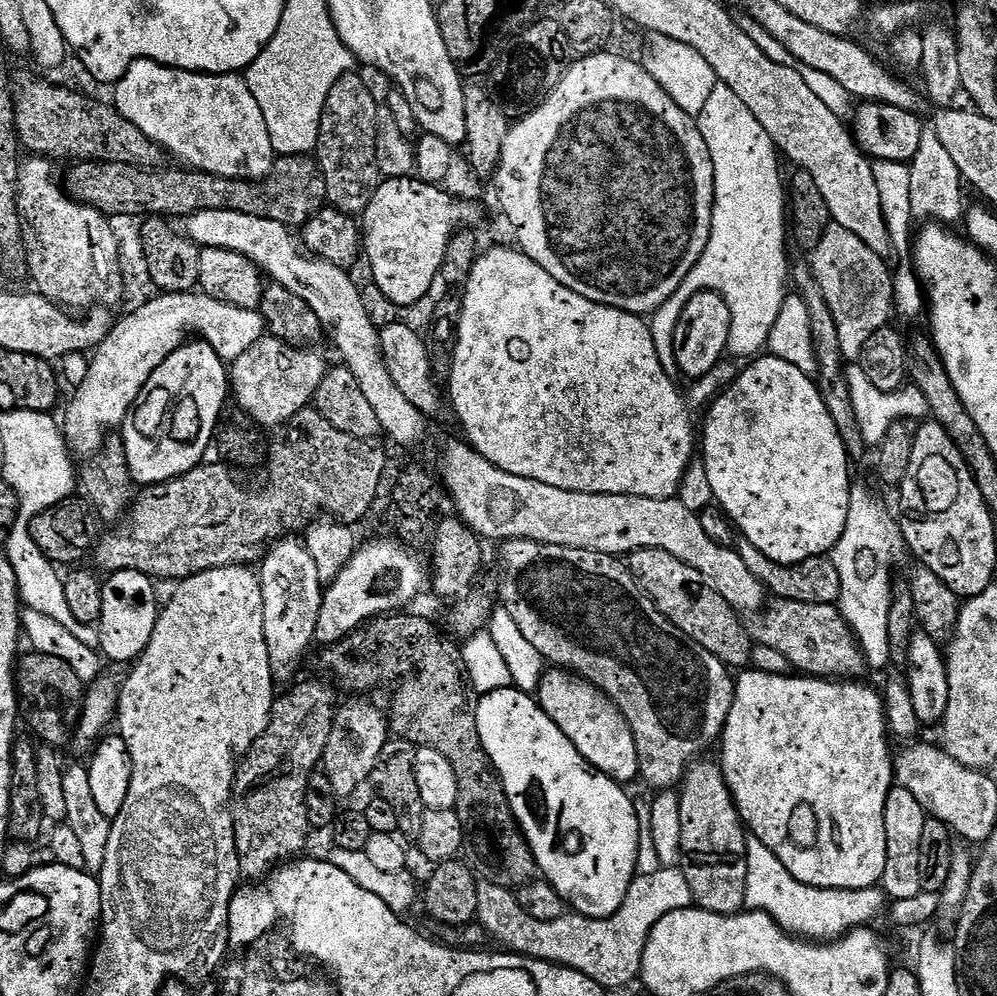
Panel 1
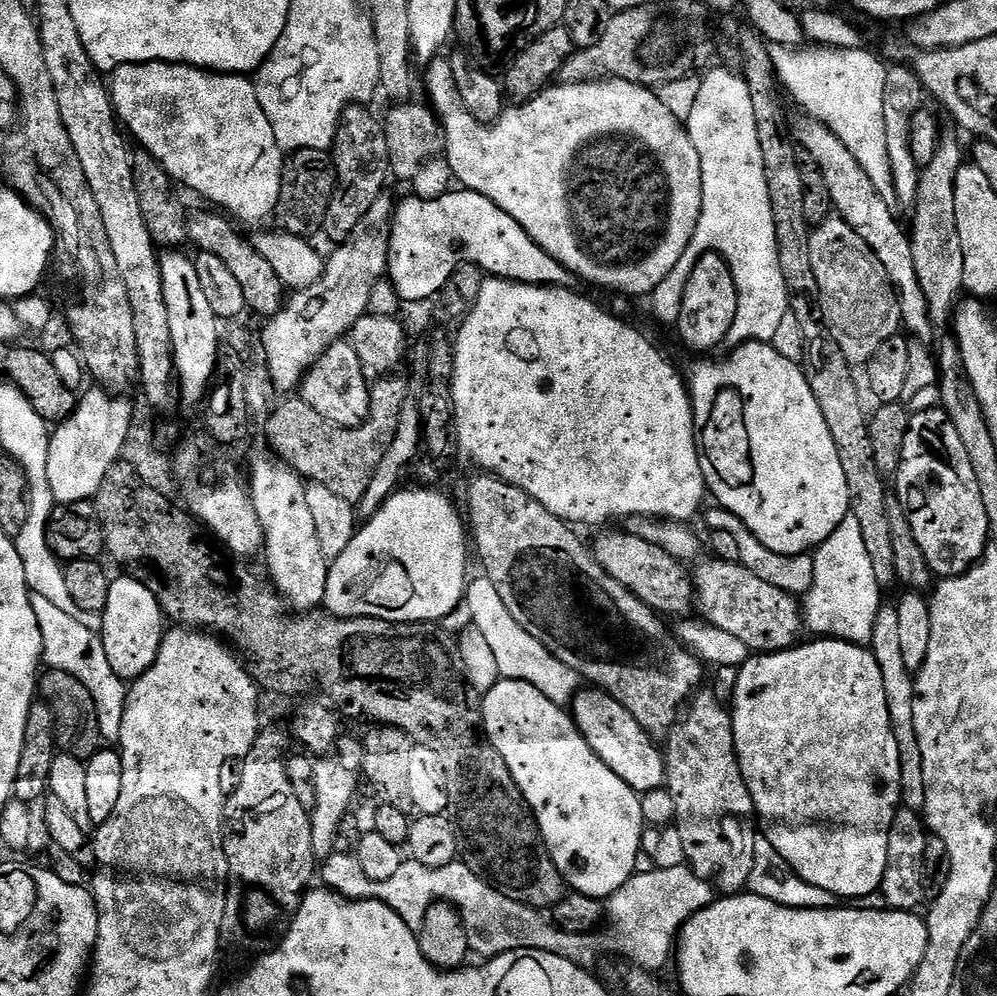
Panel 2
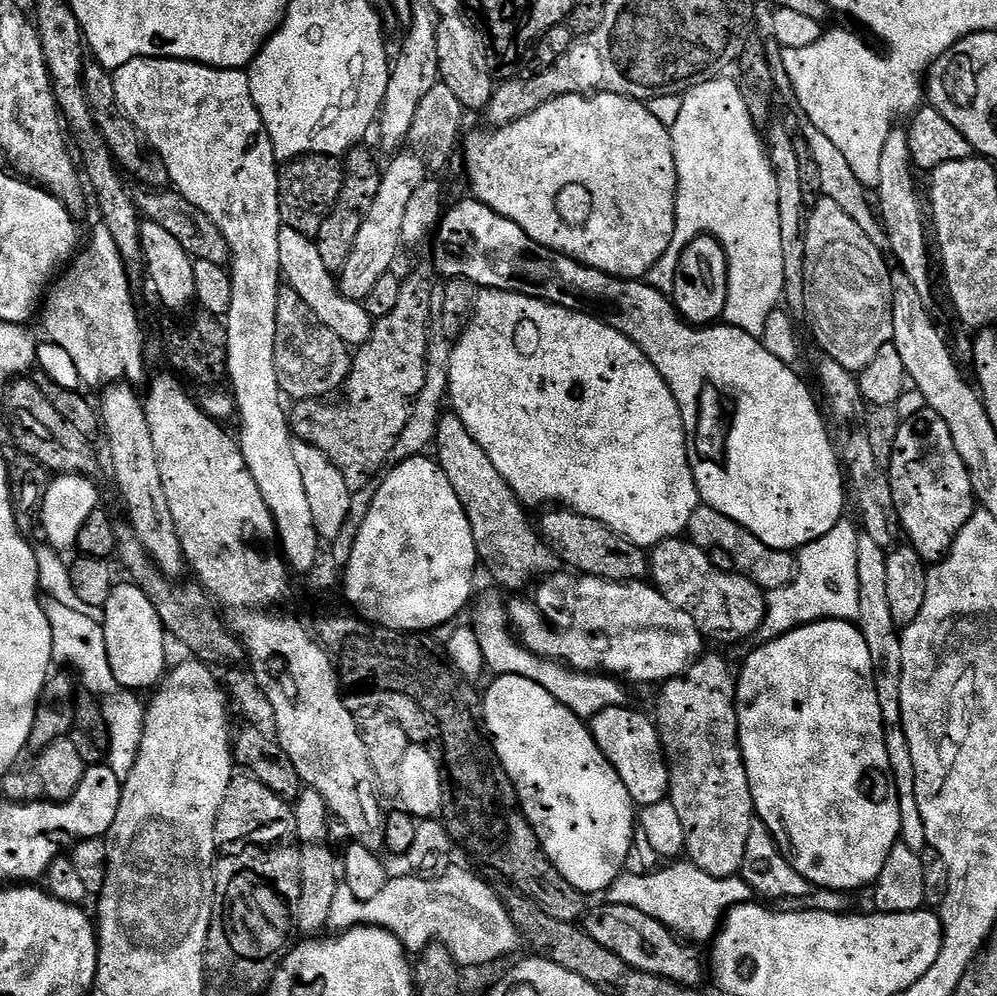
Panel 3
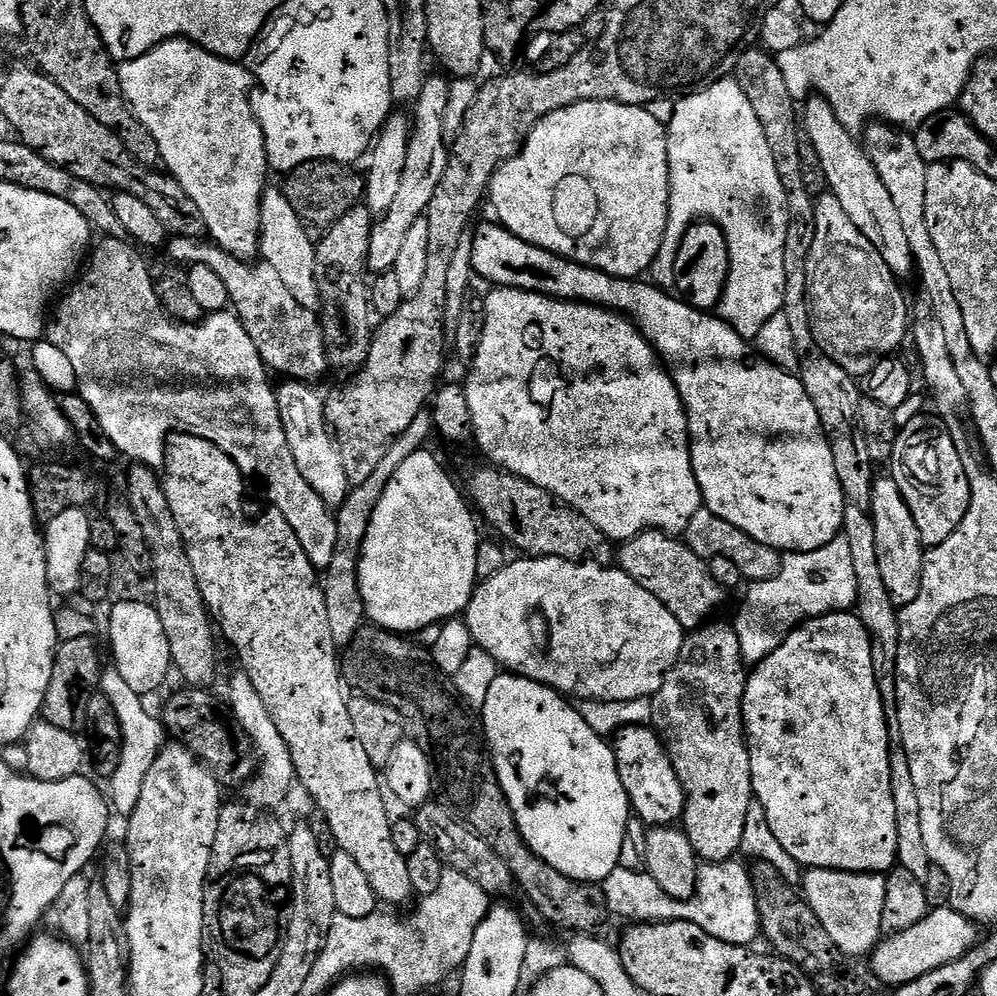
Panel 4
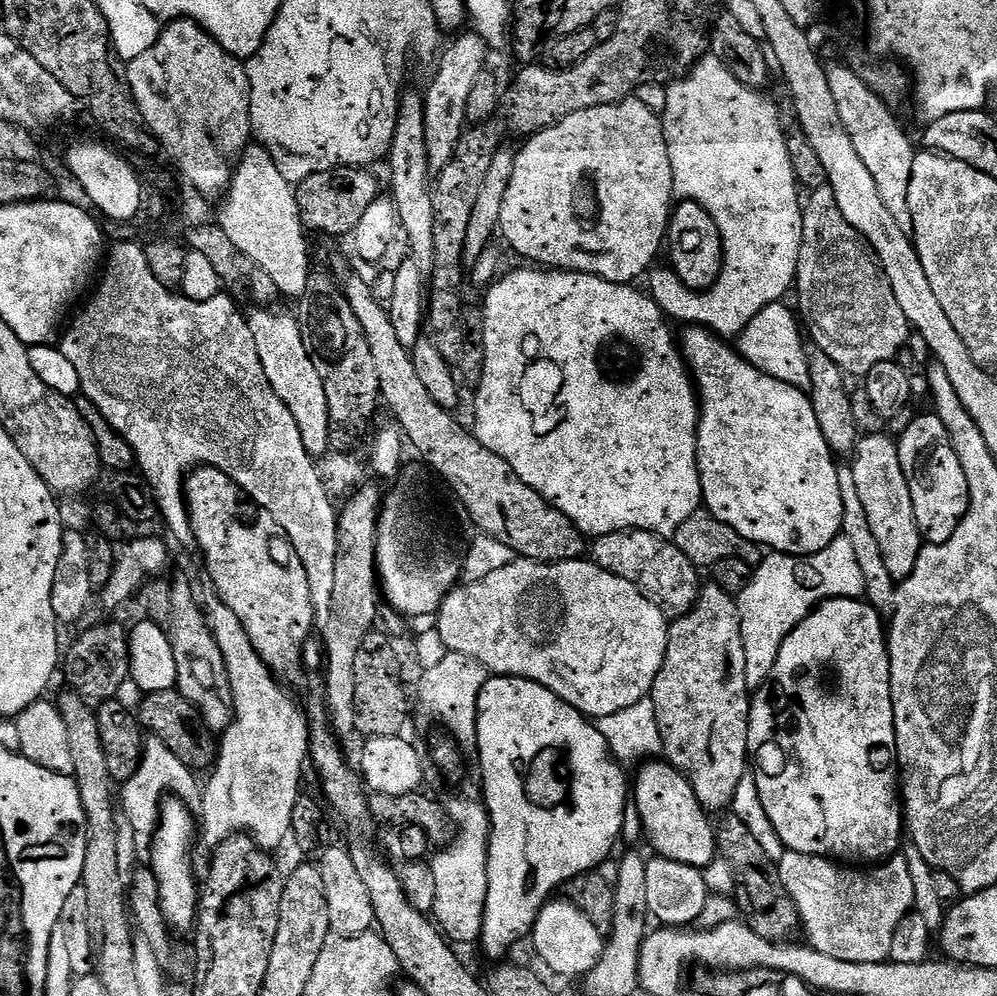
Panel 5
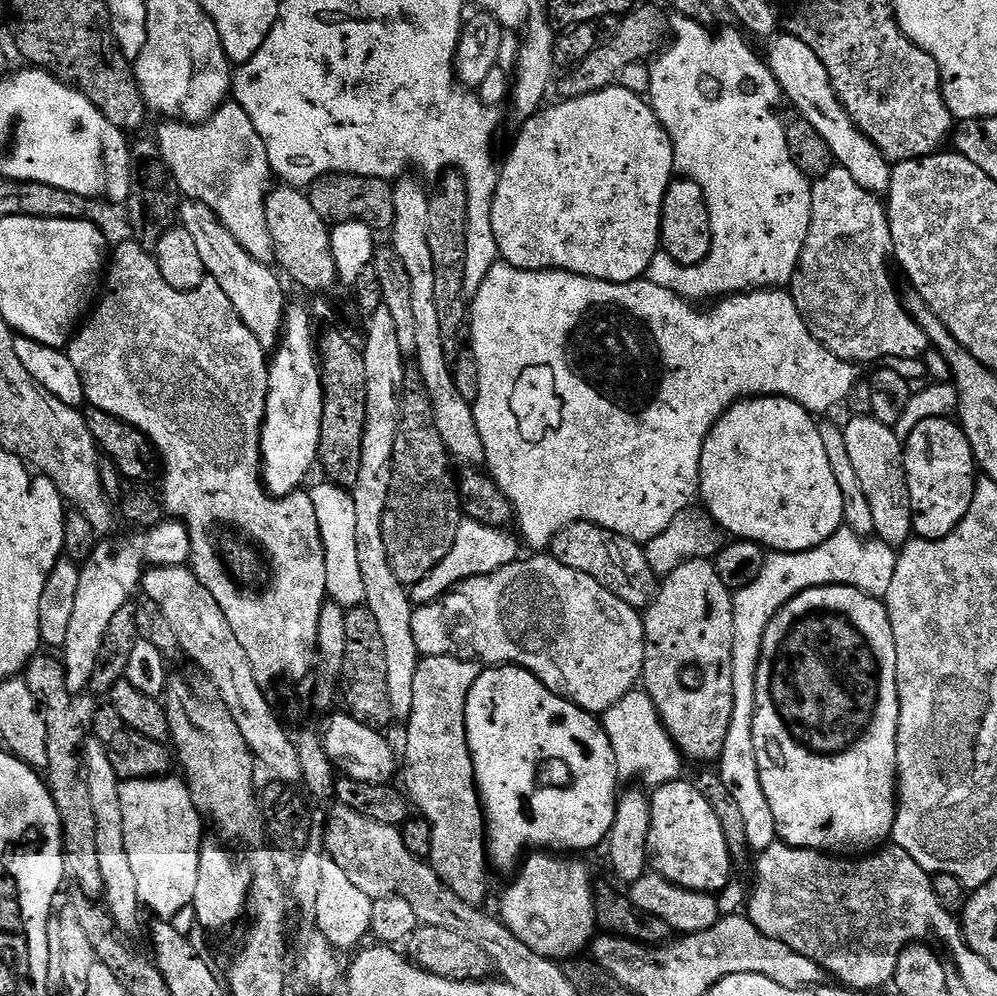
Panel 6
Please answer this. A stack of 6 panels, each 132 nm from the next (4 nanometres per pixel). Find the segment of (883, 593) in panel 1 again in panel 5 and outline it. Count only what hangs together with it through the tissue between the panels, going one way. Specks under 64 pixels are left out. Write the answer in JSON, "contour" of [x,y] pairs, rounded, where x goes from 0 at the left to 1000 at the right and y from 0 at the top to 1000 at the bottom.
{"contour":[[[846,536],[839,538],[828,552],[815,558],[789,558],[786,554],[767,557],[765,564],[757,567],[752,588],[748,588],[738,602],[748,669],[766,681],[771,680],[778,668],[780,653],[784,653],[784,645],[821,606],[827,602],[862,602],[868,594],[865,568],[861,568],[853,540]]]}

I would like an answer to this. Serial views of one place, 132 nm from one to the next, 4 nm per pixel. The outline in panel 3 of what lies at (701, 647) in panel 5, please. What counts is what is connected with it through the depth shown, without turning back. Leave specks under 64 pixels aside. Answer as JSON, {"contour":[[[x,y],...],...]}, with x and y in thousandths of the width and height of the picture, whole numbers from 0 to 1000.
{"contour":[[[703,658],[684,678],[669,684],[661,692],[662,704],[658,707],[656,726],[662,738],[662,750],[670,764],[670,802],[684,821],[684,833],[690,835],[686,850],[689,862],[716,882],[728,882],[738,880],[745,872],[756,812],[752,785],[742,756],[738,720],[739,680],[736,671],[734,675],[733,669],[724,660],[710,658]]]}

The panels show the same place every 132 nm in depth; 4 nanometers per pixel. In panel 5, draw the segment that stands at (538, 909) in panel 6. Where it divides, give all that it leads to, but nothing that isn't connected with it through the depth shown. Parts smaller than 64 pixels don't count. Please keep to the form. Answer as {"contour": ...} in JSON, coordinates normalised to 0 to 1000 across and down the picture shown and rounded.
{"contour":[[[569,902],[557,904],[546,909],[534,929],[534,948],[552,975],[559,976],[562,980],[584,982],[602,965],[608,947],[607,941],[579,908]]]}

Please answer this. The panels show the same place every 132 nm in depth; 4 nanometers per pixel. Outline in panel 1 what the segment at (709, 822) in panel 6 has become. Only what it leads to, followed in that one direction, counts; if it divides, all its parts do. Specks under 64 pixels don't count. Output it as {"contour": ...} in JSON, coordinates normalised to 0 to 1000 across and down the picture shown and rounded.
{"contour":[[[554,669],[542,680],[540,706],[542,712],[556,725],[556,729],[560,729],[560,733],[564,733],[564,737],[576,745],[587,768],[605,779],[611,779],[623,789],[630,789],[634,782],[637,784],[641,780],[642,766],[636,737],[620,709],[616,709],[614,702],[602,691],[569,671]]]}

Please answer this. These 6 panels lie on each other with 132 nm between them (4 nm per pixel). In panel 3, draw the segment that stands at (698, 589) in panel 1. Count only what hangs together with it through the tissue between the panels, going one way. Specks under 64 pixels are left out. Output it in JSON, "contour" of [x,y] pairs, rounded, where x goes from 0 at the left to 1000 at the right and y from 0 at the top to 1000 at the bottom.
{"contour":[[[573,512],[554,513],[558,514],[550,514],[540,522],[540,533],[559,559],[574,569],[571,571],[588,578],[623,584],[642,584],[651,577],[652,558],[647,551],[596,520],[582,518]]]}

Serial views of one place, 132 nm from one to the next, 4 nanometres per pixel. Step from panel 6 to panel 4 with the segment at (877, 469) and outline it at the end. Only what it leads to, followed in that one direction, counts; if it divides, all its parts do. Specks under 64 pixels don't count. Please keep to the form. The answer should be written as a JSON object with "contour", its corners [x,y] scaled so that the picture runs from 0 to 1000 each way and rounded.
{"contour":[[[884,477],[875,485],[875,504],[873,507],[873,517],[877,524],[877,540],[879,541],[879,547],[881,551],[881,569],[885,576],[885,585],[889,587],[889,592],[893,596],[893,604],[897,604],[897,608],[900,612],[913,608],[913,604],[917,604],[917,600],[921,600],[921,592],[925,592],[925,572],[927,571],[927,556],[928,549],[925,544],[925,540],[921,536],[921,527],[917,525],[917,516],[913,516],[913,508],[909,508],[909,504],[905,500],[905,492],[901,492],[901,484],[895,482],[894,477]]]}

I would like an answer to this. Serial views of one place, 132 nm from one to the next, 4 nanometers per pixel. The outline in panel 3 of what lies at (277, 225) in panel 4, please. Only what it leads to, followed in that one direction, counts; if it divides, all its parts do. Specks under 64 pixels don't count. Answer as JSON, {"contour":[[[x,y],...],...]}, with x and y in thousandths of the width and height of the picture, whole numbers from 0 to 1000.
{"contour":[[[288,227],[282,228],[279,255],[283,258],[281,272],[288,288],[294,289],[299,299],[303,299],[303,303],[307,303],[307,307],[311,307],[311,311],[315,311],[322,323],[331,327],[331,331],[335,331],[335,335],[339,335],[345,345],[363,347],[372,339],[375,318],[364,304],[348,301],[344,297],[338,278],[329,272],[327,263],[323,263],[323,255],[319,255],[319,247],[314,238],[299,235],[299,231]]]}

